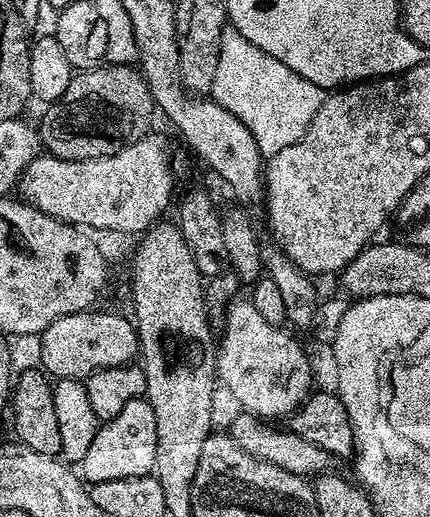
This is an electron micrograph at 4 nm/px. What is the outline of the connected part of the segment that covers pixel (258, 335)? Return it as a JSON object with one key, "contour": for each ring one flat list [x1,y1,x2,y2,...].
{"contour":[[250,300,234,301,227,309,223,336,219,338,217,356,217,375,220,383,227,386,234,398,242,404,246,413,258,418,277,418,273,416,292,417,301,405,312,395,313,366,308,354,300,342,285,332,281,326,266,322,261,312]]}

